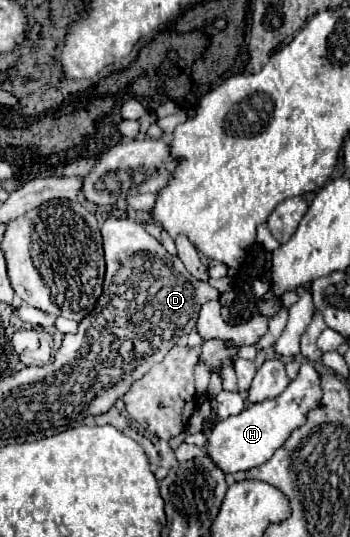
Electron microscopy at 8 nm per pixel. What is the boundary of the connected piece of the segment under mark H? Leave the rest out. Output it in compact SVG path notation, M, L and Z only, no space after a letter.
M309 362L301 364L297 378L289 382L289 386L283 394L279 394L277 398L271 398L271 400L249 404L241 414L229 416L229 418L217 422L215 428L211 430L209 442L207 442L209 456L227 474L261 466L275 454L277 448L281 448L285 444L285 440L291 436L293 430L297 430L299 426L303 426L307 422L307 414L321 404L321 396L323 396L323 390L321 390L319 372Z

